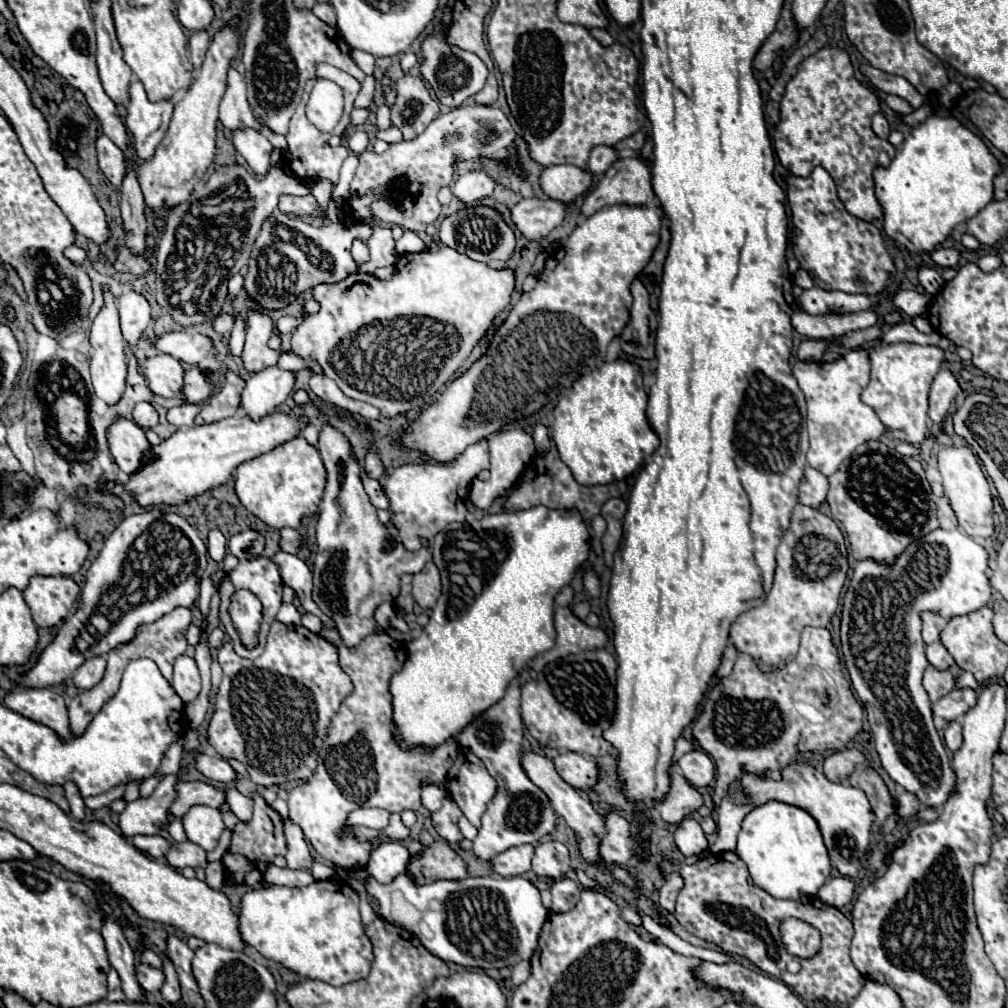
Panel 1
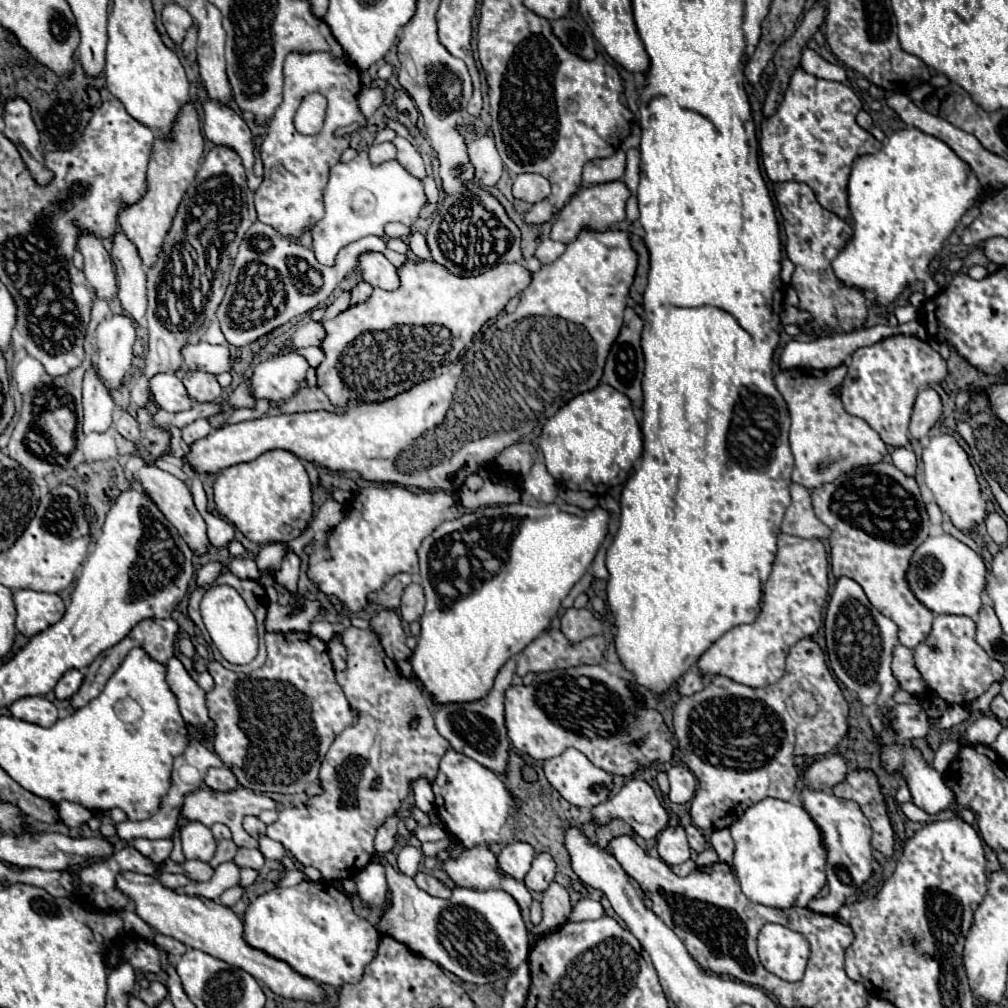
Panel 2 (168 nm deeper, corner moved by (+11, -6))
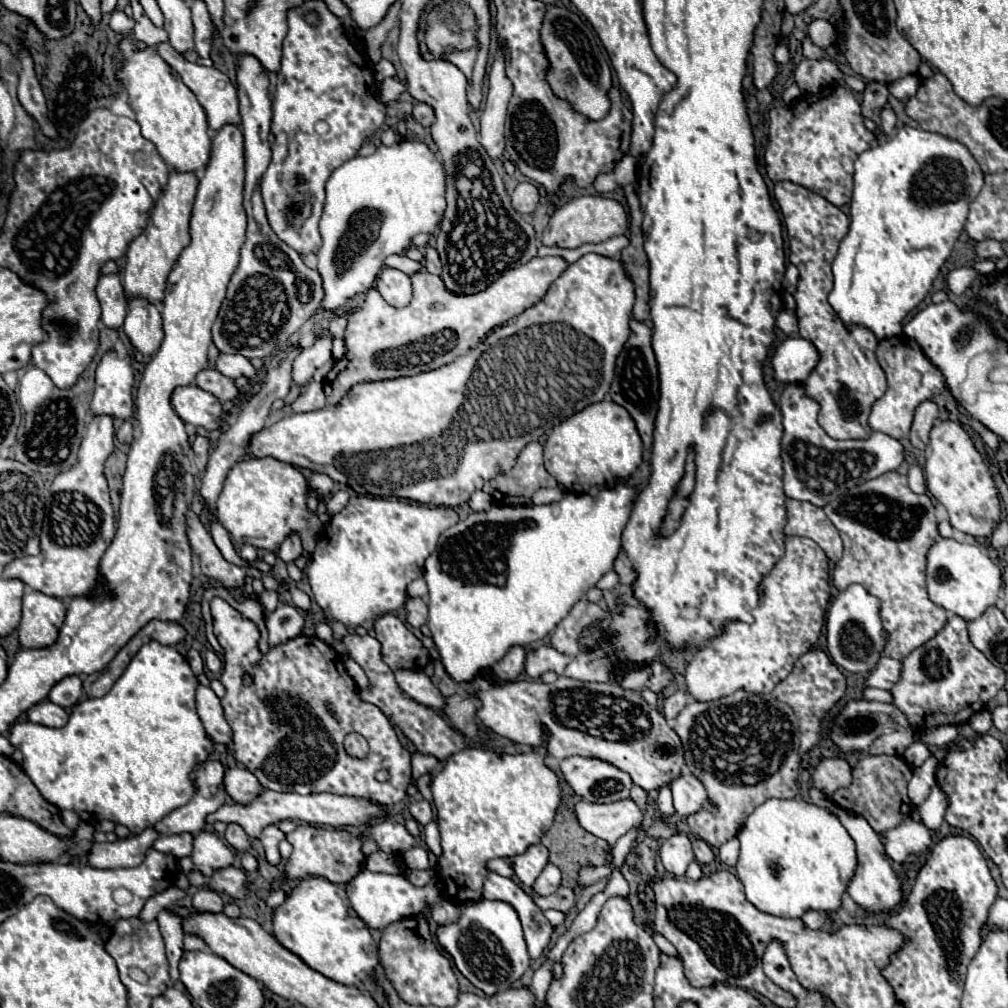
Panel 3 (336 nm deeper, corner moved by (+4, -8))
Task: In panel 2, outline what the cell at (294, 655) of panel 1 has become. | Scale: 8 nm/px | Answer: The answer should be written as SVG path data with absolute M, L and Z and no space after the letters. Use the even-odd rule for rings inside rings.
M269 632L267 638L267 662L251 674L231 672L215 660L207 664L207 670L215 680L215 688L207 694L209 716L215 722L213 746L223 764L233 770L241 786L265 794L297 794L319 784L319 768L331 742L347 726L357 722L357 710L349 706L335 680L325 642L303 632L289 632L289 638L281 632Z

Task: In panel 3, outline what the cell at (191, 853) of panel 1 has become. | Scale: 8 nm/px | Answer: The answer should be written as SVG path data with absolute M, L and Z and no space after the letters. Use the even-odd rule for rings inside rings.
M226 866L226 868L220 868L218 872L214 872L212 876L204 876L202 872L198 870L192 870L188 876L192 886L196 888L202 888L202 886L208 886L210 890L222 894L230 894L232 898L244 898L246 896L246 876L242 870L234 868L234 866Z

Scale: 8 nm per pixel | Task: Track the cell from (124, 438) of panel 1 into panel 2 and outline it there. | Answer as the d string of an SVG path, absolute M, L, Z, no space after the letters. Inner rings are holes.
M133 454L133 456L127 460L125 468L131 472L131 478L133 478L131 482L137 484L137 486L143 486L143 490L147 490L147 494L151 494L153 502L159 506L159 510L165 514L165 518L179 530L181 538L187 542L187 546L191 548L191 552L193 552L195 556L207 554L209 548L211 548L211 544L209 544L209 540L207 540L207 524L205 524L205 520L201 518L201 514L197 512L189 488L187 488L181 480L177 480L173 474L169 474L169 472L165 472L165 470L159 470L157 466L147 466L137 454Z

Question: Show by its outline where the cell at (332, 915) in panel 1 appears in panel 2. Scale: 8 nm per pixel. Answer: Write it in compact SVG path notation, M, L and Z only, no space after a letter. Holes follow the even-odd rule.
M303 880L293 888L273 888L271 892L257 896L249 904L243 924L245 924L245 940L251 946L271 954L273 958L285 960L299 974L313 978L319 984L331 984L331 986L359 982L359 978L363 976L363 968L375 958L379 946L377 928L371 926L367 920L359 918L351 908L349 896L329 882Z

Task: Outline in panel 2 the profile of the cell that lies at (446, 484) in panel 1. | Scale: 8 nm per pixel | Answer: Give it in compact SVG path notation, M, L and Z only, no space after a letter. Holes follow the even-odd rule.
M373 484L369 488L359 490L351 498L351 504L345 510L343 520L327 534L325 542L319 548L315 548L313 554L309 554L307 576L323 594L337 596L351 614L361 612L369 606L367 596L371 592L381 590L389 582L389 578L393 578L399 572L419 572L417 550L421 546L421 540L429 536L441 522L453 518L457 518L457 508L453 496L447 492L411 492L409 488L397 484Z

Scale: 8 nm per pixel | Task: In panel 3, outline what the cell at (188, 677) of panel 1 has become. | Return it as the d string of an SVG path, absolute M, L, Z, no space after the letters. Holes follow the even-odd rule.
M198 684L198 688L196 688L196 710L198 710L198 716L204 724L206 736L214 744L228 744L232 740L232 730L224 718L220 700L208 686Z

